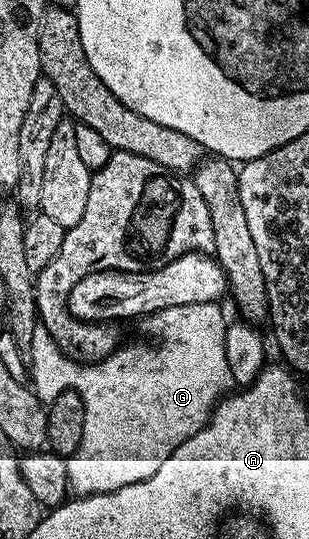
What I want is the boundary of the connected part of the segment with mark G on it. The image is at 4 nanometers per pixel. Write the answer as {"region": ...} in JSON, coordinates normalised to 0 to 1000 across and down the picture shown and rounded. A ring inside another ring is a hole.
{"region":[[[644,562],[641,566],[563,566],[563,573],[524,573],[511,581],[476,586],[472,592],[482,610],[518,620],[518,636],[498,638],[495,644],[479,636],[427,636],[417,644],[388,640],[362,657],[317,668],[314,673],[249,673],[223,659],[207,659],[201,647],[188,647],[175,625],[162,625],[155,612],[139,603],[120,603],[110,610],[107,647],[97,655],[97,666],[104,664],[117,672],[107,677],[100,666],[97,716],[104,724],[113,725],[129,746],[146,751],[168,748],[175,737],[188,737],[181,725],[246,725],[265,737],[265,751],[278,759],[278,788],[265,796],[265,826],[252,826],[239,842],[217,846],[214,852],[223,900],[249,920],[327,918],[330,915],[379,911],[408,900],[469,896],[476,889],[498,885],[498,878],[511,878],[511,870],[524,870],[524,855],[537,855],[537,848],[550,848],[550,840],[563,840],[563,833],[576,833],[576,826],[589,826],[589,818],[628,811],[628,803],[641,803],[670,788],[673,779],[686,774],[686,761],[699,757],[699,750],[715,740],[728,738],[731,727],[754,716],[751,694],[731,677],[731,610],[741,594],[725,592],[718,571],[722,568],[712,562]]]}

